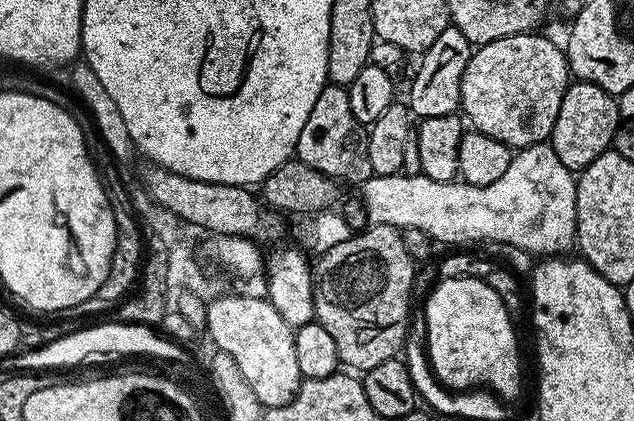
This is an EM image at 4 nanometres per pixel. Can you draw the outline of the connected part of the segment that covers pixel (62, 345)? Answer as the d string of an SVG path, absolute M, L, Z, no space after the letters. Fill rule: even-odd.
M100 323L97 327L84 327L81 331L72 331L53 343L45 342L43 346L25 350L21 357L21 368L24 369L54 369L50 367L76 367L79 363L87 361L91 355L153 355L160 361L181 356L183 346L181 344L157 333L151 326L141 326L135 323ZM42 367L42 368L36 368Z

